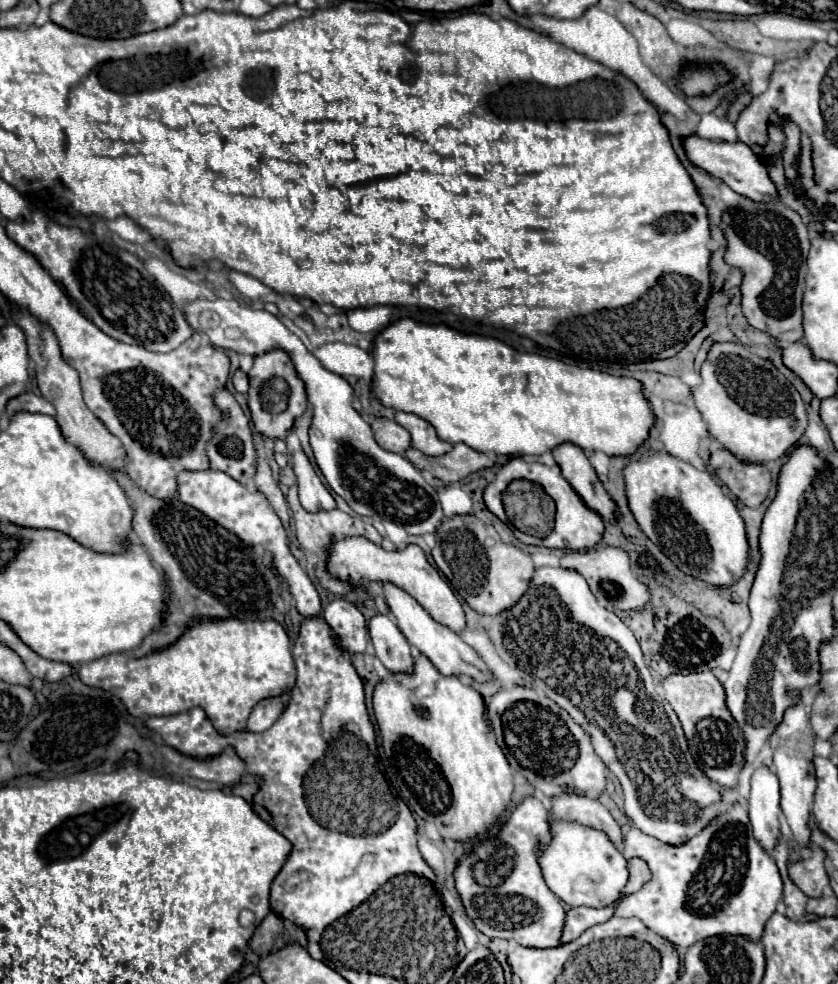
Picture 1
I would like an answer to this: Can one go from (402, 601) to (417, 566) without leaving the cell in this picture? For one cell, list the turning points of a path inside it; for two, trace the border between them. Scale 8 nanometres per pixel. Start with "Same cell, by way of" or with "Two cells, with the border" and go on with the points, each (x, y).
Two cells, with the border (379, 585), (390, 581), (398, 586), (398, 588), (402, 588), (412, 598), (415, 598), (418, 604), (436, 622), (440, 622), (440, 624), (450, 629)

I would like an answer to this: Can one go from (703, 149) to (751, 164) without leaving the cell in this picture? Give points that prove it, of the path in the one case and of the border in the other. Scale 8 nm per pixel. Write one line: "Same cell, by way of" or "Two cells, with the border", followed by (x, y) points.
Same cell, by way of (727, 154)

